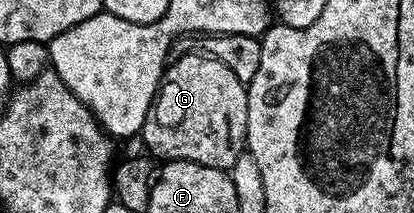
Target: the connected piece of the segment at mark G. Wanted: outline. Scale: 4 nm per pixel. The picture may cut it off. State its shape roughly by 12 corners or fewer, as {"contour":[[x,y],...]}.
{"contour":[[169,61],[147,153],[231,171],[248,141],[247,85],[226,64]]}

